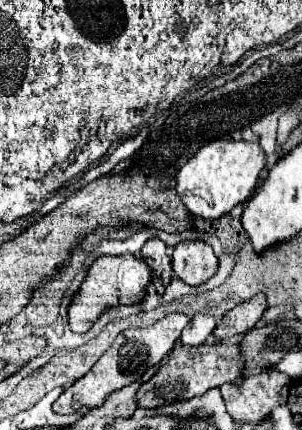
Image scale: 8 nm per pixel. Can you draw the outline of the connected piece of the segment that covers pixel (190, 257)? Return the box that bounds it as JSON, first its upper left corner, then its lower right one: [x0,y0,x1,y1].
[171,241,217,285]

